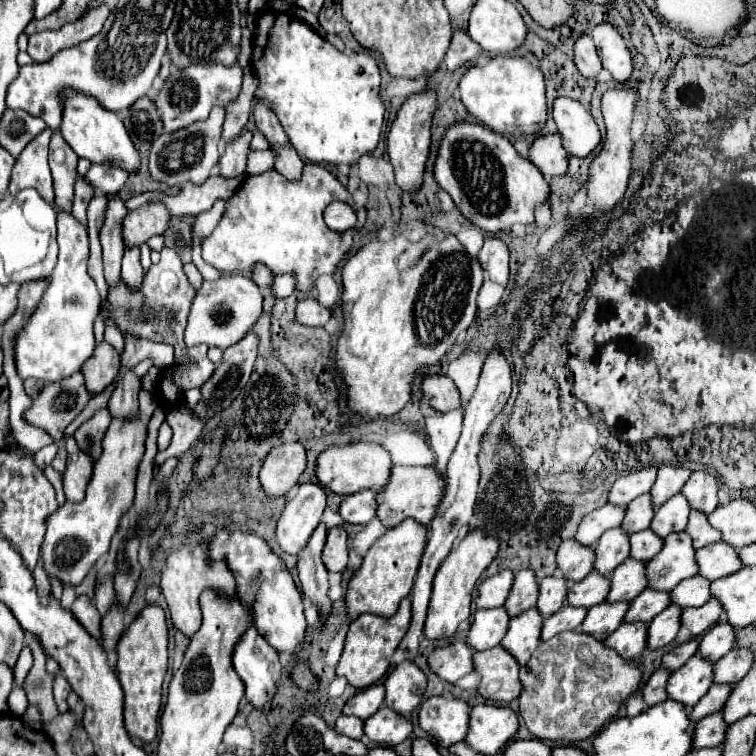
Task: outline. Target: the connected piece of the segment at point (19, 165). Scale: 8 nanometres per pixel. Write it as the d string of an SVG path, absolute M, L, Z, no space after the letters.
M44 129L26 149L18 155L16 165L12 169L12 179L8 191L14 195L24 187L34 187L46 203L54 203L54 187L52 175L48 167L48 141L52 137L52 129Z

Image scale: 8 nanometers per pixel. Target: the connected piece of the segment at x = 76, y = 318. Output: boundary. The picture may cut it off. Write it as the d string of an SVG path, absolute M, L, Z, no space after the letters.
M56 209L56 215L58 215L58 247L60 247L60 255L58 255L56 269L52 273L54 277L52 277L48 289L44 291L40 303L36 305L32 315L26 319L24 327L14 337L14 363L16 363L18 377L20 379L34 377L34 379L42 379L46 383L62 381L62 379L70 377L72 373L80 371L82 363L92 355L92 351L94 351L94 321L96 321L98 307L100 307L100 295L98 295L96 283L86 273L86 261L88 261L86 225L80 223L72 213L64 213L62 209Z

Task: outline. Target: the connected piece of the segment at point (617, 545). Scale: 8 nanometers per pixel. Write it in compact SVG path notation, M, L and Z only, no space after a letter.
M622 527L608 529L596 545L594 569L602 575L610 575L622 561L630 557L630 537L622 533Z

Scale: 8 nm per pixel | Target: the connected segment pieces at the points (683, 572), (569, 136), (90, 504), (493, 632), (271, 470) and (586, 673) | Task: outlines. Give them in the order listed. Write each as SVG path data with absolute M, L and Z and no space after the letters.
M686 531L670 533L664 539L662 551L648 561L648 579L652 589L672 591L682 579L694 577L698 573L698 563L694 561L696 549Z
M558 97L554 101L554 121L570 155L586 157L598 147L598 125L594 123L590 111L582 103L570 97Z
M140 391L140 417L132 421L112 421L104 439L102 439L102 455L94 463L94 473L86 489L86 497L80 503L66 501L62 507L58 507L48 519L46 519L46 537L42 541L42 567L48 577L58 579L62 585L78 587L82 579L88 575L92 565L110 549L110 541L114 533L118 531L120 519L128 513L128 509L134 503L134 483L138 465L144 455L144 441L146 441L146 423L150 421L154 409L158 407L158 397L150 391Z
M504 607L498 609L478 609L468 633L468 643L474 651L486 651L500 645L506 629L510 625L510 615Z
M286 443L268 453L258 479L268 497L282 497L298 485L298 477L304 469L306 449L300 443Z
M566 631L538 645L530 661L520 667L520 681L524 685L520 715L528 731L542 741L576 743L600 733L618 713L620 705L638 689L642 665L638 661L622 661L618 653L606 649L604 641L588 633Z

